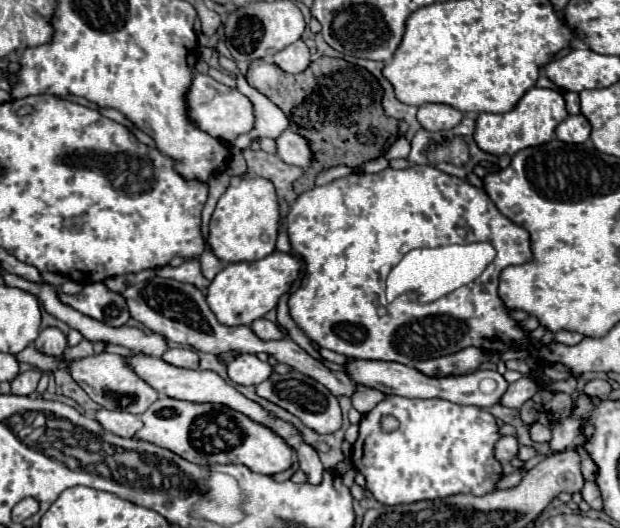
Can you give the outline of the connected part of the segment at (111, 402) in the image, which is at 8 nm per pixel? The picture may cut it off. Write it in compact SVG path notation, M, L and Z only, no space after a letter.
M100 353L100 355L92 355L80 361L74 361L70 365L72 377L74 381L102 407L106 409L126 409L134 415L144 413L156 399L158 393L146 383L142 381L124 361L124 357L114 355L114 353Z

